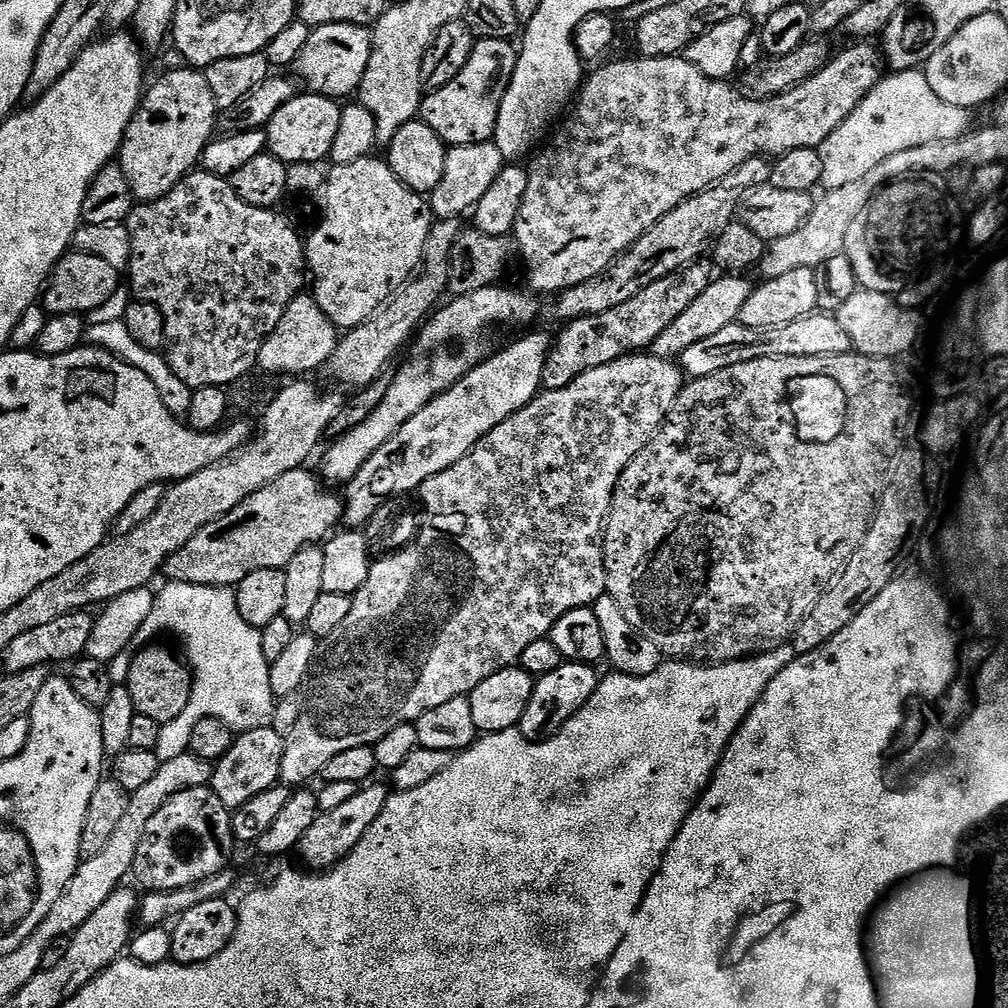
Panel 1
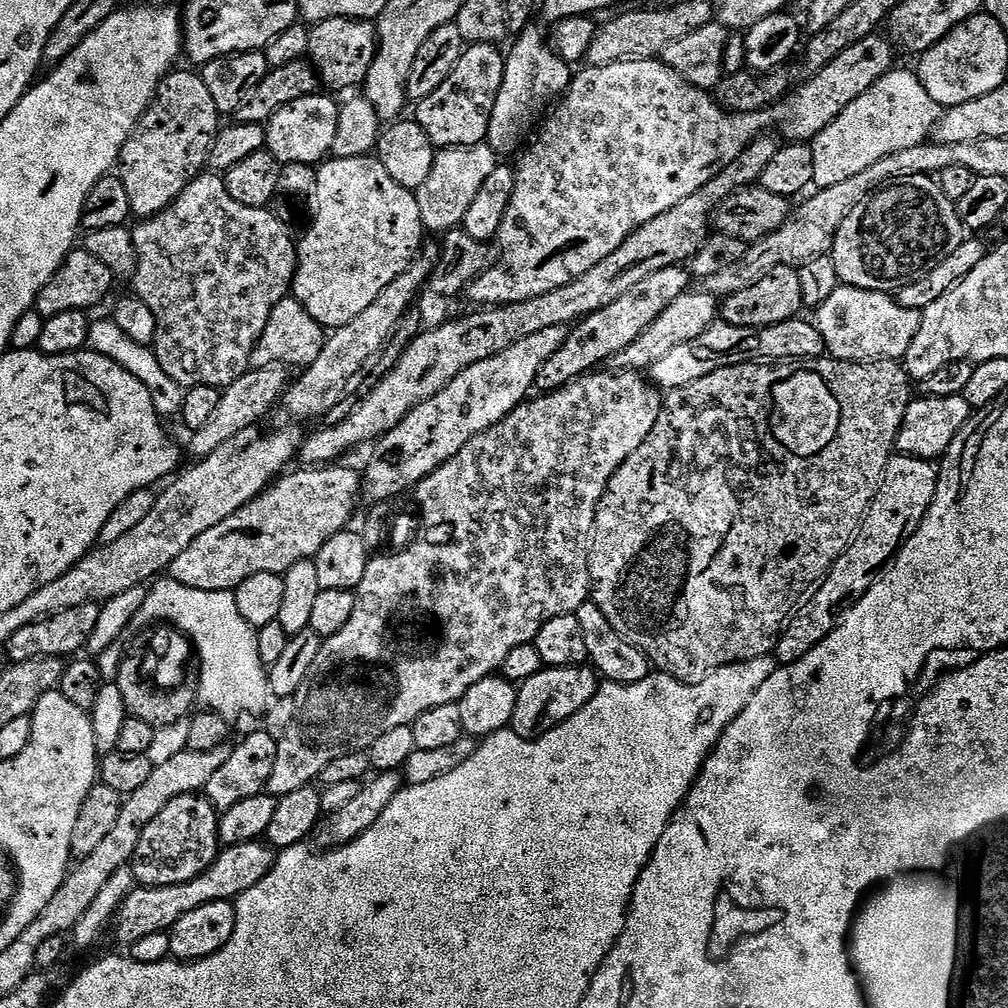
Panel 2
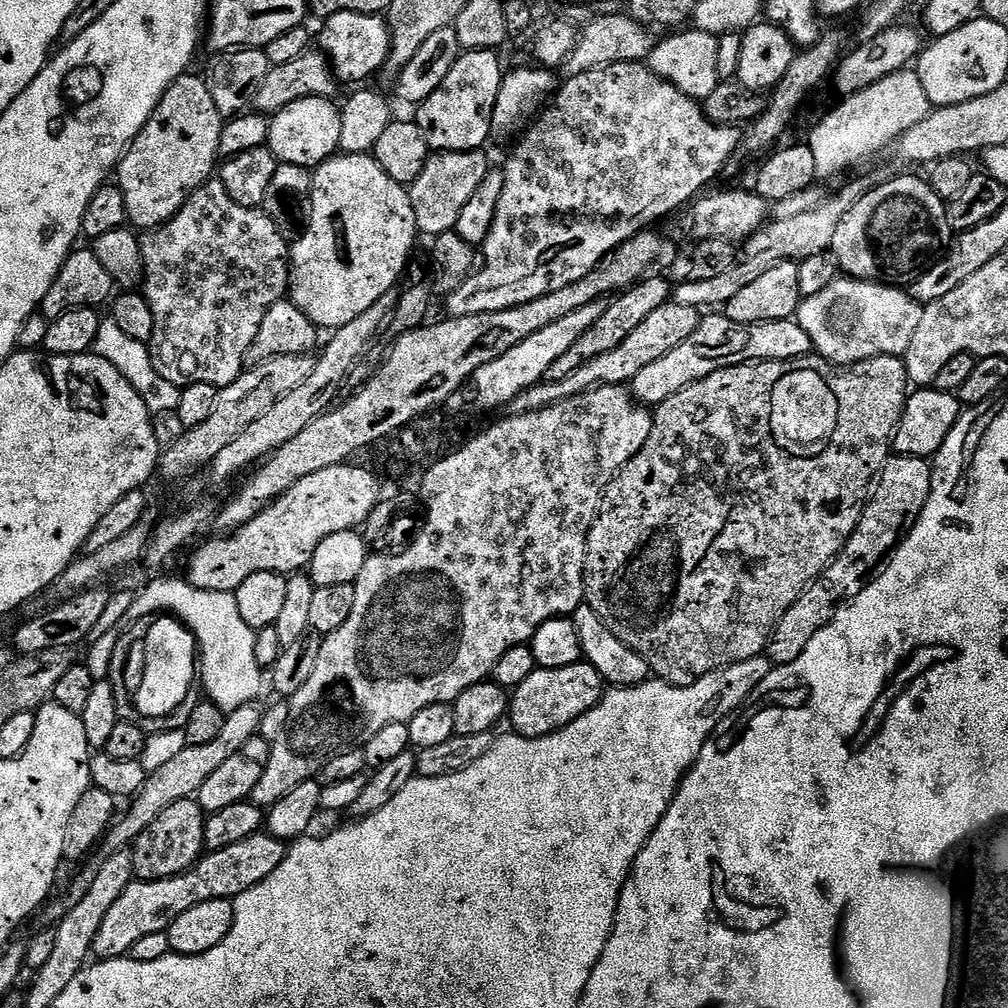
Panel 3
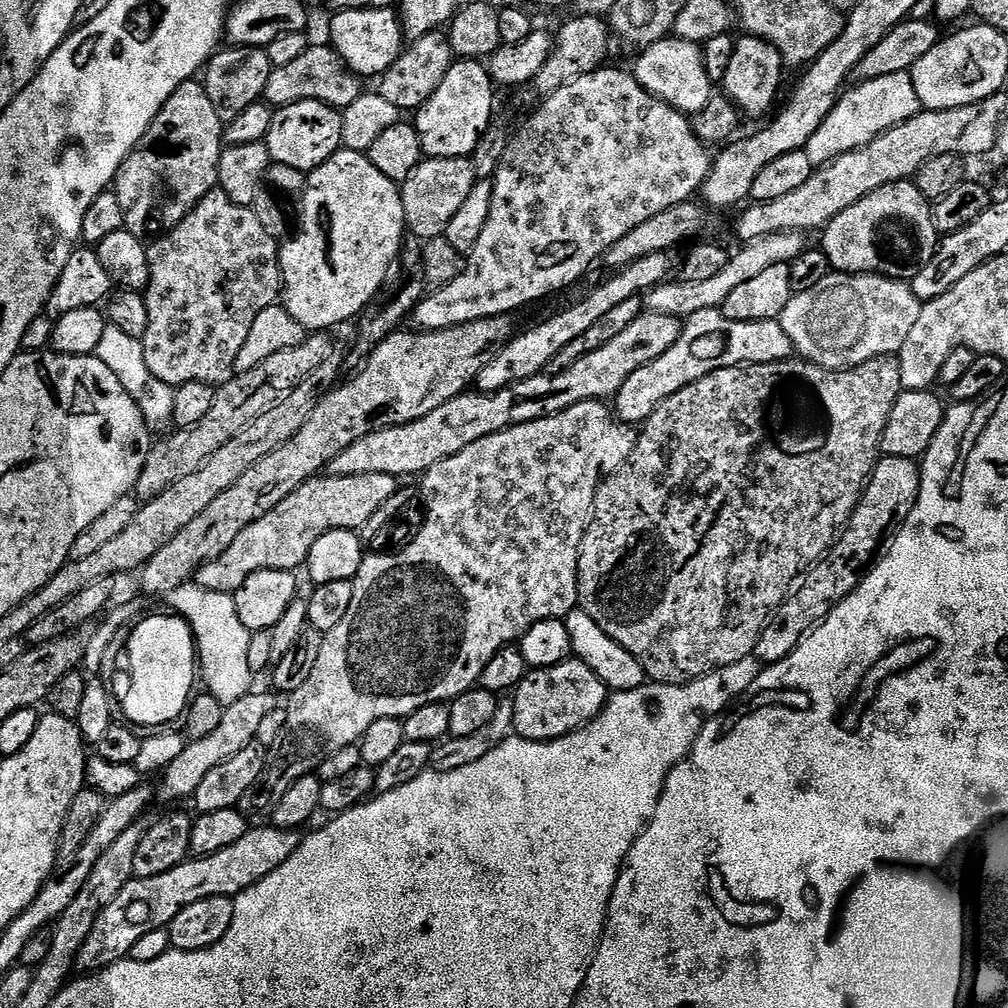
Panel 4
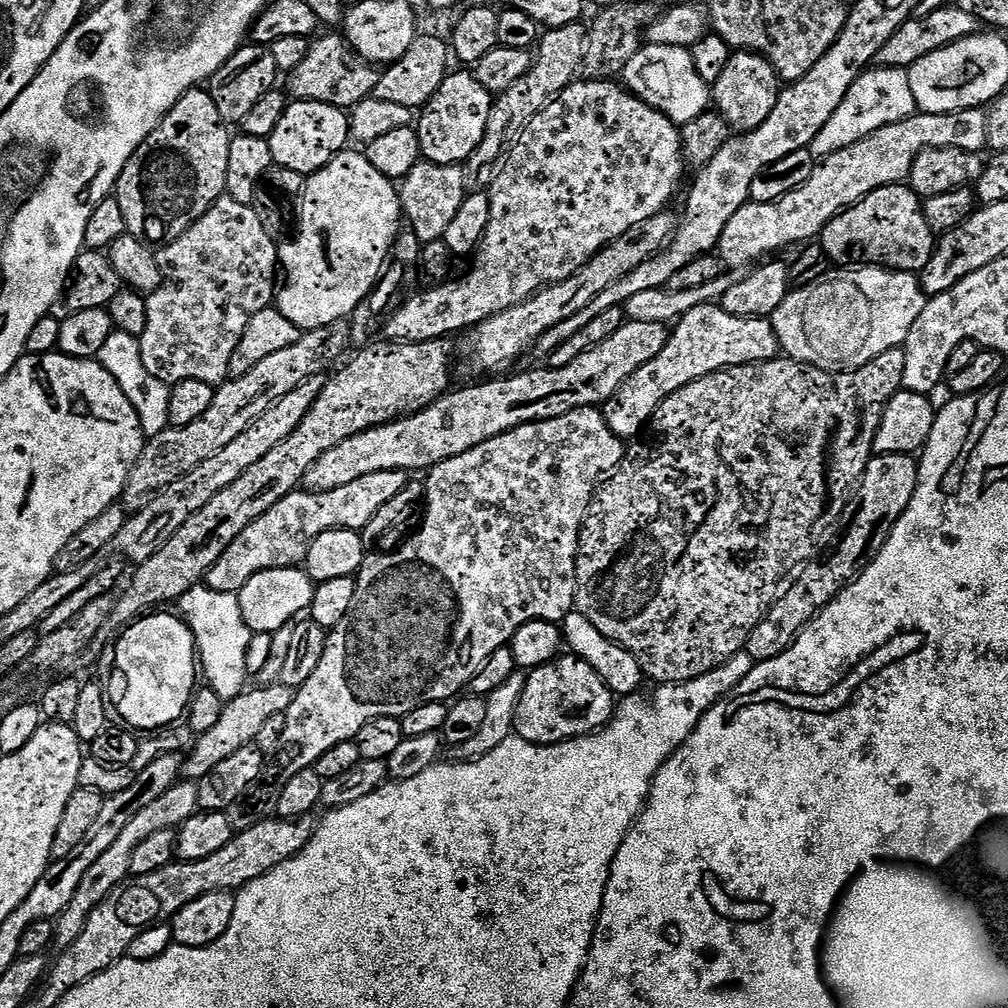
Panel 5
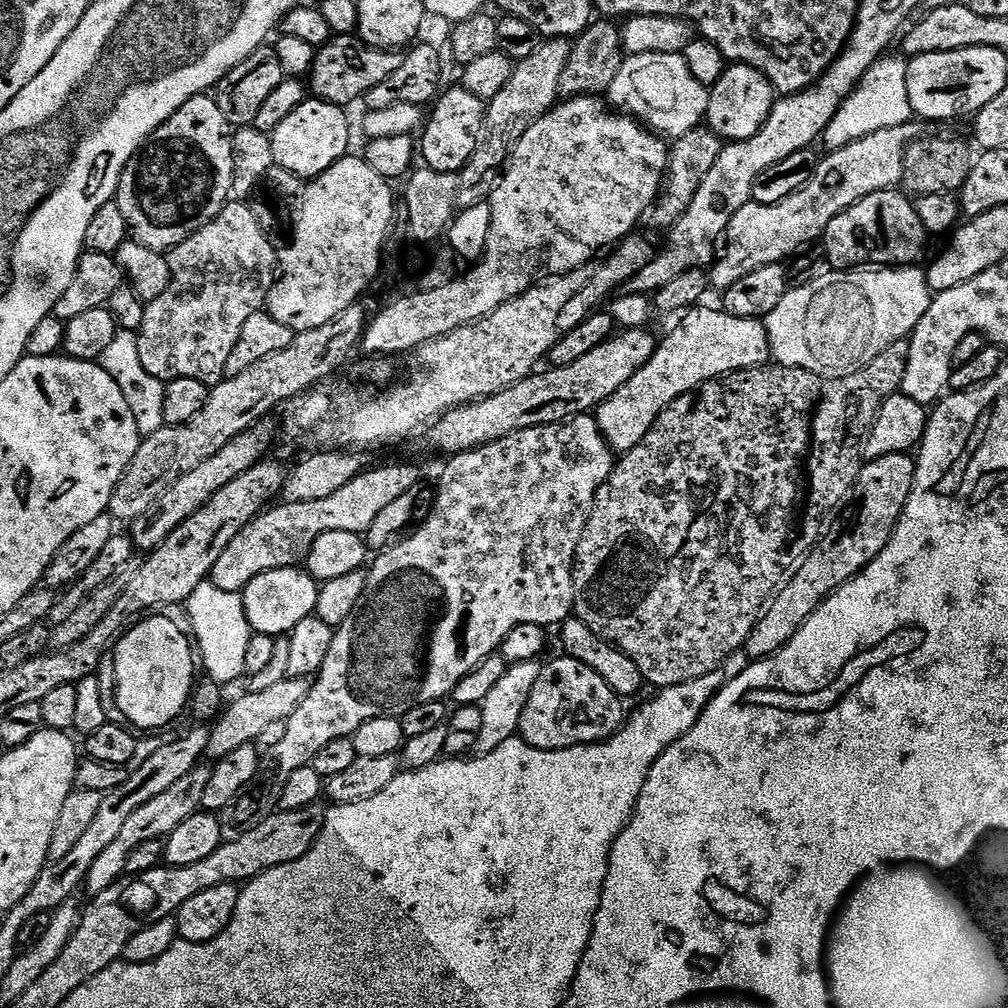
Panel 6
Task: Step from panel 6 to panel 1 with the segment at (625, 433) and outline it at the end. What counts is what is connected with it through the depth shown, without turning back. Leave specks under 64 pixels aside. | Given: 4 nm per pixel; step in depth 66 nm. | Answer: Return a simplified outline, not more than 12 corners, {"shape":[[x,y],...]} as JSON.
{"shape":[[828,314],[777,328],[729,322],[678,357],[688,378],[758,358],[849,351]]}

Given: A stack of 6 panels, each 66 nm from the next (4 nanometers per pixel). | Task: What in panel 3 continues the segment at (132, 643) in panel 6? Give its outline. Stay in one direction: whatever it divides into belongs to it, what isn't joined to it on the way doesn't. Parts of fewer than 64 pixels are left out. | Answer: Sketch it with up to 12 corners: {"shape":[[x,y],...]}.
{"shape":[[157,617],[140,708],[167,712],[197,674],[195,636]]}

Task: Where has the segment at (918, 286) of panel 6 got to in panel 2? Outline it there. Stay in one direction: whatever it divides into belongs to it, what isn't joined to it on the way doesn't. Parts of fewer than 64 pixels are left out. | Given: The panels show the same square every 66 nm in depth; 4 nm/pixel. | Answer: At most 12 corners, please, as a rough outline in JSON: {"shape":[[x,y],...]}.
{"shape":[[841,286],[815,309],[829,357],[899,361],[920,312]]}

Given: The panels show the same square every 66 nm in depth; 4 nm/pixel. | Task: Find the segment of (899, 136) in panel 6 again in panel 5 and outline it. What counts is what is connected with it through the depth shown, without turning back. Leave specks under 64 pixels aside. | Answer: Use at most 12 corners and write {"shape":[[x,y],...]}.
{"shape":[[983,107],[915,116],[823,157],[798,190],[722,230],[729,269],[815,241],[907,181],[924,148],[988,148]]}

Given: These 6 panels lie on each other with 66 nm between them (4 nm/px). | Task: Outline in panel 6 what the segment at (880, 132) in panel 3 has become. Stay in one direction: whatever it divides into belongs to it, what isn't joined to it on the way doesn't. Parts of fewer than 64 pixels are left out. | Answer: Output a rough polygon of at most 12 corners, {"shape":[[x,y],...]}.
{"shape":[[885,55],[842,102],[822,144],[845,148],[913,119],[908,60]]}

